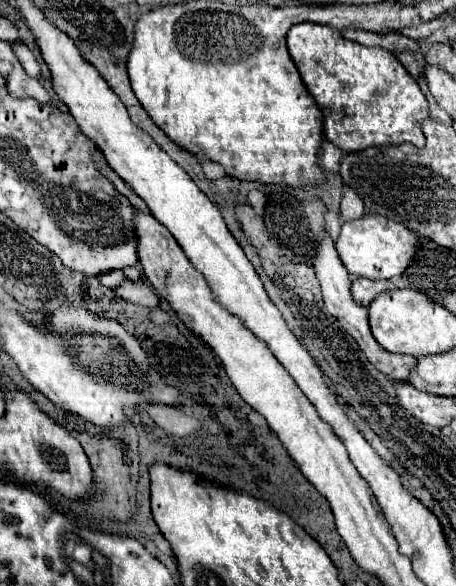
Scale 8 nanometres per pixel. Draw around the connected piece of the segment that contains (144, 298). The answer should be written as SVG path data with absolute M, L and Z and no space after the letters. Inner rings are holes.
M123 280L123 282L115 288L115 294L117 294L119 298L131 302L131 304L151 306L151 308L159 306L159 298L155 296L153 288L147 286L145 282L141 282L141 280L137 280L137 282L133 282L133 280Z

